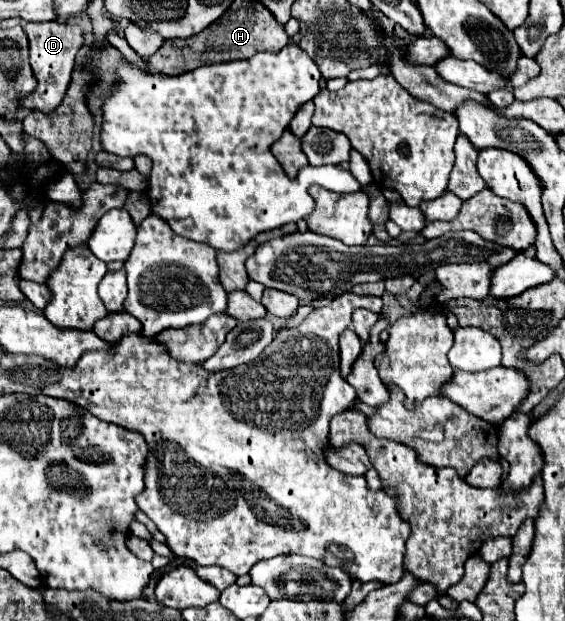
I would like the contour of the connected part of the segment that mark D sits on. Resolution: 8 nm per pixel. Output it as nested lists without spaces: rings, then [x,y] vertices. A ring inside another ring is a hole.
[[[23,23],[21,25],[27,39],[29,39],[29,53],[31,53],[31,67],[33,73],[39,81],[37,89],[21,101],[21,107],[27,111],[41,111],[41,113],[53,113],[57,105],[63,101],[65,91],[71,81],[71,71],[73,71],[73,61],[77,51],[83,47],[83,31],[79,25],[67,25],[67,23]]]

